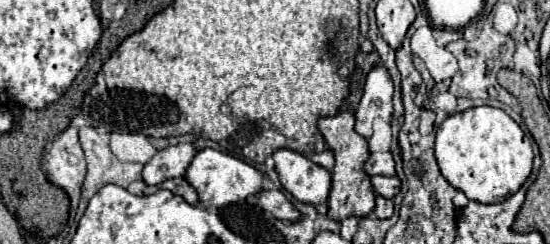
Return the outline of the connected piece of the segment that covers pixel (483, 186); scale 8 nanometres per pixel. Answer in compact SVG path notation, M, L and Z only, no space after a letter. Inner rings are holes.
M489 105L449 115L437 129L435 157L443 177L477 203L501 203L517 193L533 165L533 149L525 131L503 109Z

